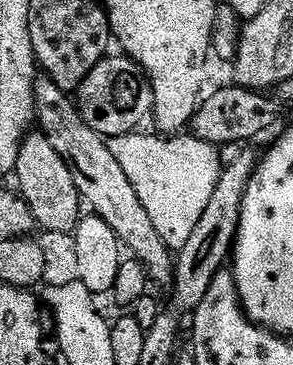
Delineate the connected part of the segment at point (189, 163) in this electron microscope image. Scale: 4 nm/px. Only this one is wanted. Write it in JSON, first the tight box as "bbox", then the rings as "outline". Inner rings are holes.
{"bbox":[109,133,224,252],"outline":[[[140,133],[109,139],[110,151],[116,156],[120,168],[124,168],[124,176],[132,180],[132,188],[136,188],[136,196],[140,196],[140,204],[144,204],[160,240],[164,240],[171,251],[178,252],[191,239],[204,208],[207,208],[222,175],[224,162],[218,159],[219,151],[215,147],[193,136]]]}

